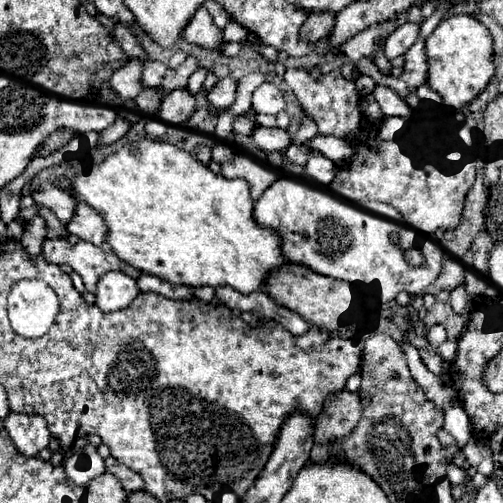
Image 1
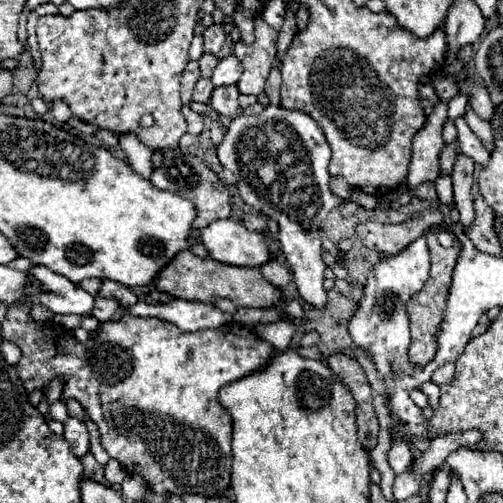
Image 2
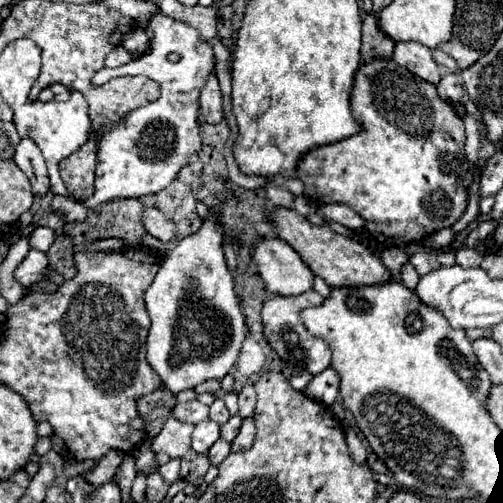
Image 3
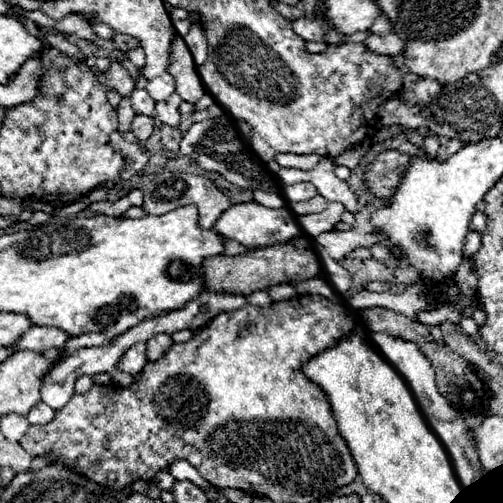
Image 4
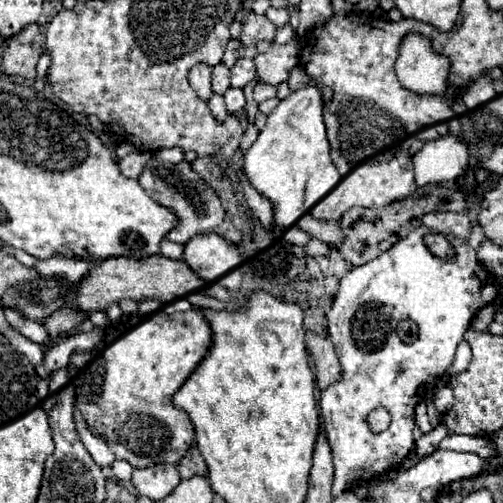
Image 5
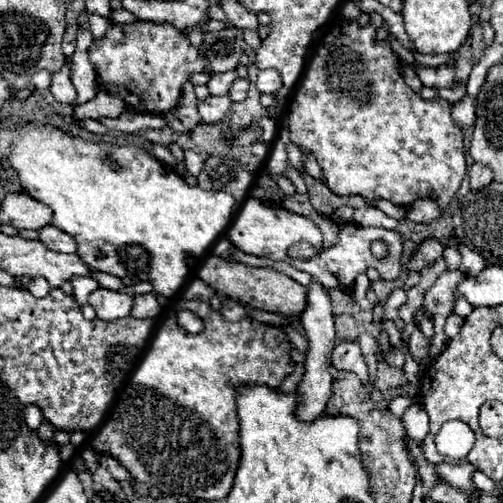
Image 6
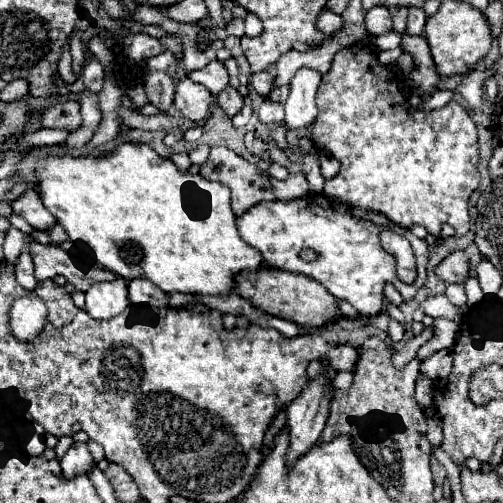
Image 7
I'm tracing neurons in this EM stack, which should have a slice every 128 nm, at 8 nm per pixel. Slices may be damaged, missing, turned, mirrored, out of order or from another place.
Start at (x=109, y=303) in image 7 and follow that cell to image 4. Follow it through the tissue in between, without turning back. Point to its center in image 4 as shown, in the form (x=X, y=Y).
(x=134, y=359)

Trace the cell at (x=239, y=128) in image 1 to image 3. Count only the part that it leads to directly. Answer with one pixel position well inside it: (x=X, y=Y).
(x=216, y=453)

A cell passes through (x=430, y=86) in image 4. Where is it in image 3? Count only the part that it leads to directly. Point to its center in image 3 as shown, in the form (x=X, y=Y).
(x=28, y=156)

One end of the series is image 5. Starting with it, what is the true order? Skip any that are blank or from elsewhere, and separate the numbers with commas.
5, 3, 2, 4, 6, 7, 1

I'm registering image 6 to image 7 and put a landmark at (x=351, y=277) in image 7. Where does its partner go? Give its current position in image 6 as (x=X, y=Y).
(x=343, y=273)

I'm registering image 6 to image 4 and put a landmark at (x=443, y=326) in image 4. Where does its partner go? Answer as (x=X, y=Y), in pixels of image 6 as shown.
(x=378, y=405)

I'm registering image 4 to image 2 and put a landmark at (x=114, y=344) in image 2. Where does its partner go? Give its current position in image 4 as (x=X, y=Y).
(x=172, y=381)

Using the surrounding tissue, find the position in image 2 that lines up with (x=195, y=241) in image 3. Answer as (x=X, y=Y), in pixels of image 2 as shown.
(x=309, y=235)

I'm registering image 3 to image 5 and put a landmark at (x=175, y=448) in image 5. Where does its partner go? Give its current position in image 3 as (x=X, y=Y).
(x=387, y=83)

